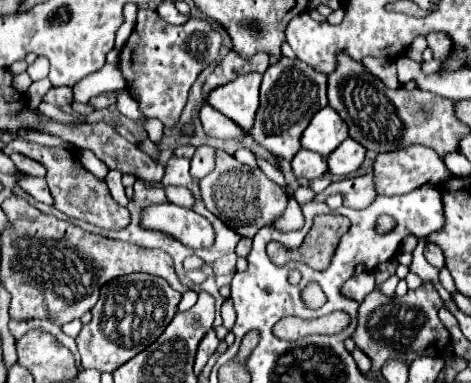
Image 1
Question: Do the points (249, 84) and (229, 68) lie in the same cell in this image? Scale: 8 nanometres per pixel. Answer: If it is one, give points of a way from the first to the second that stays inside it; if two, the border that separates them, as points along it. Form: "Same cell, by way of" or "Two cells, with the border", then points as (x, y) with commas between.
Two cells, with the border (205, 96), (208, 96), (212, 89), (224, 86), (226, 83), (231, 83), (242, 75), (253, 72), (263, 74)

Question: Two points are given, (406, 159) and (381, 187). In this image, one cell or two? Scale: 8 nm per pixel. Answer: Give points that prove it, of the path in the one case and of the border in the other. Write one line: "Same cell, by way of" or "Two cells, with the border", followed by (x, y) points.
Same cell, by way of (394, 162)

